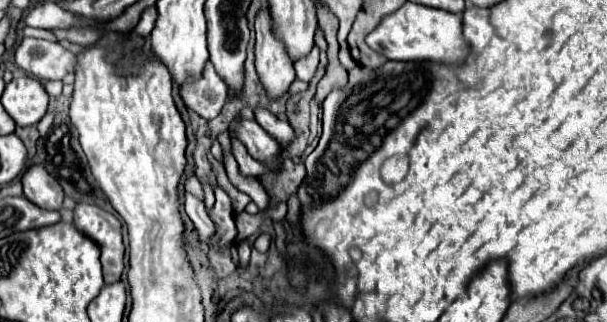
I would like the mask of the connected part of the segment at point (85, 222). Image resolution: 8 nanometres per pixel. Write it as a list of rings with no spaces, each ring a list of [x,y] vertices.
[[[76,204],[74,226],[98,244],[102,252],[104,284],[118,282],[124,270],[124,242],[118,218],[92,204]]]

